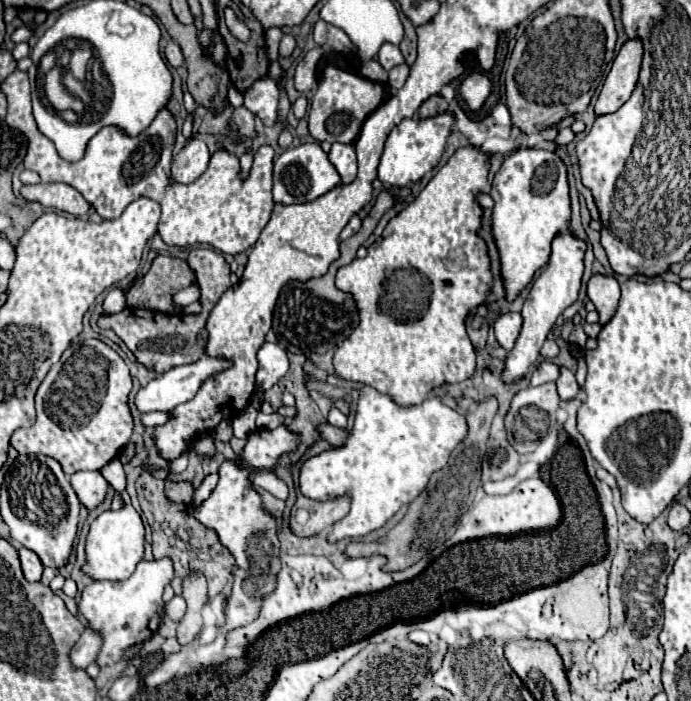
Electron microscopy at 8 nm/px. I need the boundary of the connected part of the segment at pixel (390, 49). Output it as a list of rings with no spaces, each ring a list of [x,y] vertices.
[[[385,43],[385,45],[379,49],[377,59],[379,59],[379,63],[381,63],[381,67],[383,67],[385,71],[389,71],[389,69],[393,69],[395,65],[401,65],[401,63],[405,61],[403,55],[401,55],[401,51],[399,51],[399,47],[393,45],[393,43]]]

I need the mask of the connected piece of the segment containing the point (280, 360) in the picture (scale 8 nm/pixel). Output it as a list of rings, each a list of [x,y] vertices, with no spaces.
[[[265,343],[257,353],[257,361],[259,361],[259,371],[257,371],[259,391],[271,389],[289,369],[287,353],[275,343]]]

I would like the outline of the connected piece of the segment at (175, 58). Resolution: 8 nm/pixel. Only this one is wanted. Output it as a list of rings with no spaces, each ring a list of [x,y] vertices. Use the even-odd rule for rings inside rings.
[[[171,41],[171,43],[167,43],[167,47],[165,47],[165,57],[167,57],[167,61],[169,61],[169,65],[171,67],[181,67],[183,63],[185,63],[185,59],[183,59],[183,53],[181,53],[181,49],[179,49],[179,45],[175,43],[175,41]]]

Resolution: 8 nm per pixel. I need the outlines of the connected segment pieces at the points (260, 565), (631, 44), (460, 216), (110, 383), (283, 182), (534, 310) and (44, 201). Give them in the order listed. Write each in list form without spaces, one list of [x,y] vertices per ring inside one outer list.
[[[279,425],[273,431],[257,429],[247,437],[247,443],[235,459],[225,459],[219,467],[219,483],[211,495],[201,503],[187,503],[187,515],[193,515],[199,523],[213,529],[221,539],[221,545],[227,547],[235,559],[233,567],[233,587],[227,603],[227,623],[221,631],[221,639],[237,627],[245,627],[259,617],[261,603],[265,595],[275,589],[279,573],[279,539],[277,539],[277,517],[263,507],[261,495],[253,487],[253,471],[277,467],[277,459],[285,453],[295,453],[299,449],[299,433],[289,431],[285,425]]]
[[[627,39],[623,43],[595,103],[597,115],[617,111],[635,91],[637,75],[641,71],[641,55],[641,39]]]
[[[479,147],[457,149],[419,197],[387,223],[381,243],[373,243],[365,259],[353,259],[337,271],[337,287],[353,293],[359,307],[359,327],[339,345],[333,357],[339,377],[375,387],[401,405],[421,403],[433,389],[473,377],[477,355],[465,331],[465,319],[469,309],[481,305],[493,287],[489,249],[477,233],[483,217],[477,195],[491,191],[487,181],[489,167],[491,155]]]
[[[73,341],[37,389],[37,421],[27,429],[17,429],[11,437],[11,445],[19,455],[43,453],[57,459],[65,475],[99,471],[131,441],[131,387],[127,363],[103,341]]]
[[[303,143],[299,147],[287,149],[273,165],[273,201],[281,205],[311,203],[335,189],[339,183],[339,173],[331,165],[327,153],[321,149],[319,143]]]
[[[571,229],[557,233],[557,237],[553,239],[553,251],[551,251],[549,263],[541,271],[541,275],[535,279],[531,293],[525,299],[525,305],[523,305],[523,311],[521,311],[523,329],[521,329],[521,335],[519,335],[515,347],[509,351],[509,355],[505,359],[505,369],[503,369],[503,381],[505,383],[519,381],[521,377],[527,375],[529,367],[537,361],[539,351],[541,351],[551,327],[555,325],[557,317],[565,311],[565,307],[575,303],[577,293],[579,293],[579,285],[581,285],[581,275],[583,275],[585,251],[587,251],[587,243],[583,239],[579,239]]]
[[[65,183],[23,185],[21,197],[27,201],[37,201],[43,207],[55,207],[55,209],[71,213],[75,217],[81,217],[89,211],[89,203],[83,199],[83,195]]]

